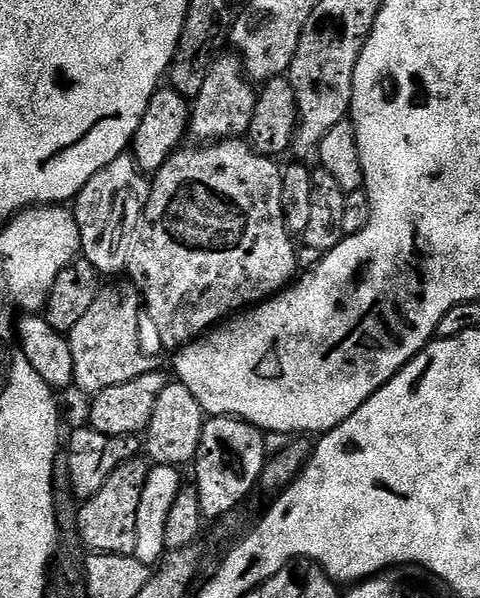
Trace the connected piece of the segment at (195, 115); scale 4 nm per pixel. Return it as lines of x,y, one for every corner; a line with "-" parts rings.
217,56
206,75
206,83
202,83
202,91
198,91
190,105
191,136
196,136
200,143
243,138
250,127
250,119
254,119
256,95
257,90
245,72
240,57

